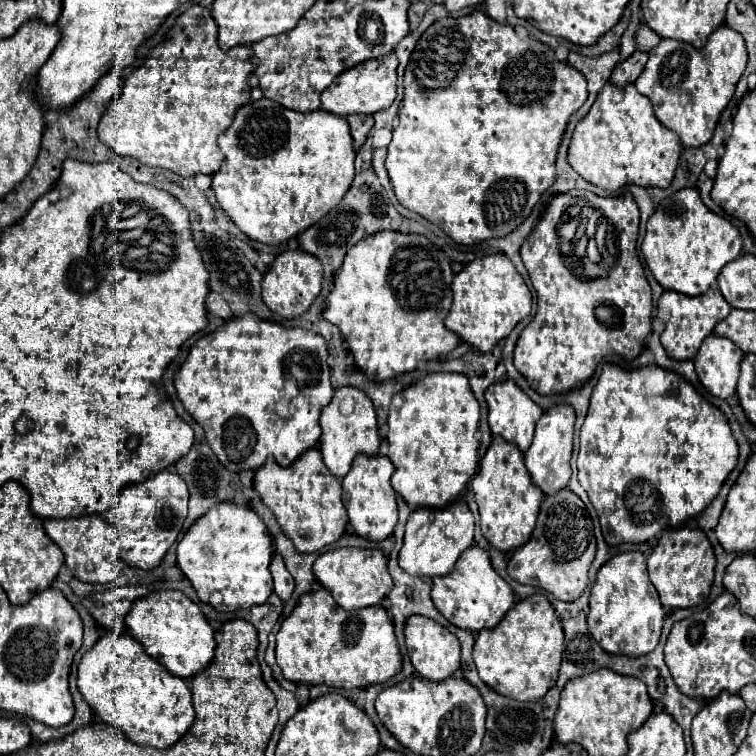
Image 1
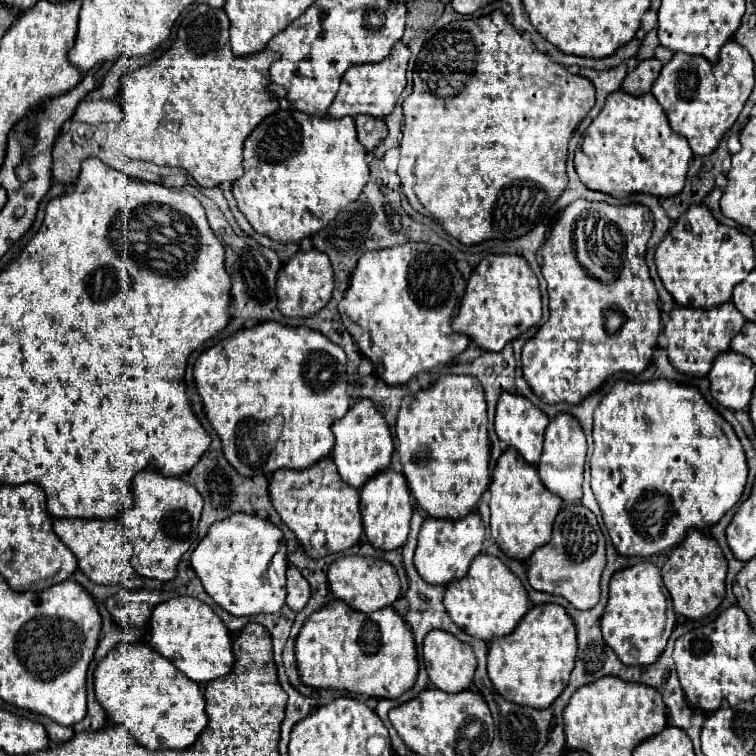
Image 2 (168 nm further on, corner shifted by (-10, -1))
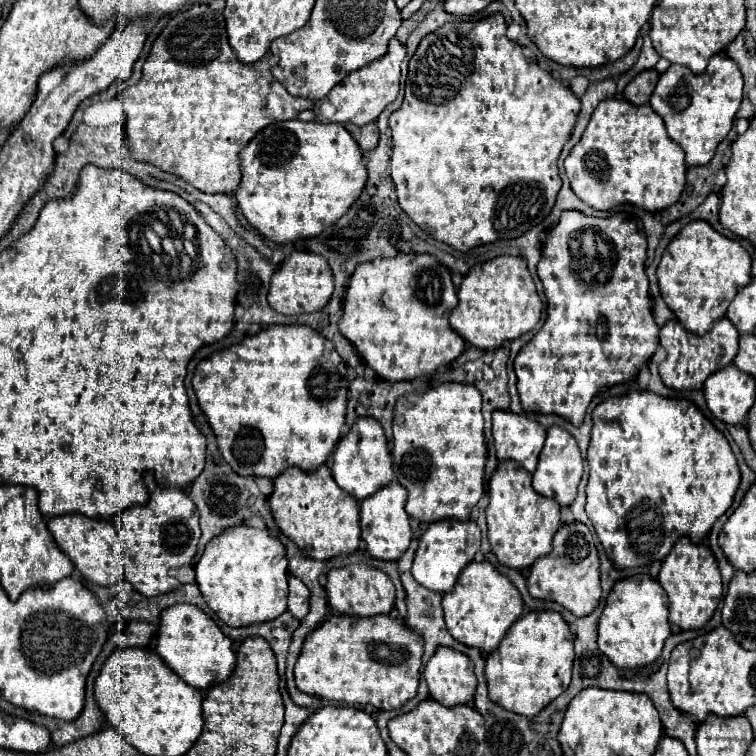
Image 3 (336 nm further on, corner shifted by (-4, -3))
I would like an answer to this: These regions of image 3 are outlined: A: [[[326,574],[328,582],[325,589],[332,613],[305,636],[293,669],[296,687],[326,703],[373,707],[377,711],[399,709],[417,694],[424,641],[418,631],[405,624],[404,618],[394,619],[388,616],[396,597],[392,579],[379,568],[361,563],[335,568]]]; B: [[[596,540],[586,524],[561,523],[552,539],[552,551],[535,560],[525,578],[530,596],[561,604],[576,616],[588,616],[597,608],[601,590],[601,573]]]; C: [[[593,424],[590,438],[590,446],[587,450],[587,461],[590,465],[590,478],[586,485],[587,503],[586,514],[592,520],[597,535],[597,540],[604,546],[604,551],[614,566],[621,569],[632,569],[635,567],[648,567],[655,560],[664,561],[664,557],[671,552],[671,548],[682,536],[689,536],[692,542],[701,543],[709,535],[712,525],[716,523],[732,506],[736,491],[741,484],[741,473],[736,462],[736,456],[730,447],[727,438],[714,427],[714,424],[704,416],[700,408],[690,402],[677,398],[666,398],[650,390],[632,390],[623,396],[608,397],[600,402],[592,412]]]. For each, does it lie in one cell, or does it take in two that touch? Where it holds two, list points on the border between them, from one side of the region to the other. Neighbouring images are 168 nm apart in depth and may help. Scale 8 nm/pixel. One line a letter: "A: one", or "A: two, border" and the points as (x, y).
A: two, border (332, 612), (357, 616), (387, 614)
B: one
C: one

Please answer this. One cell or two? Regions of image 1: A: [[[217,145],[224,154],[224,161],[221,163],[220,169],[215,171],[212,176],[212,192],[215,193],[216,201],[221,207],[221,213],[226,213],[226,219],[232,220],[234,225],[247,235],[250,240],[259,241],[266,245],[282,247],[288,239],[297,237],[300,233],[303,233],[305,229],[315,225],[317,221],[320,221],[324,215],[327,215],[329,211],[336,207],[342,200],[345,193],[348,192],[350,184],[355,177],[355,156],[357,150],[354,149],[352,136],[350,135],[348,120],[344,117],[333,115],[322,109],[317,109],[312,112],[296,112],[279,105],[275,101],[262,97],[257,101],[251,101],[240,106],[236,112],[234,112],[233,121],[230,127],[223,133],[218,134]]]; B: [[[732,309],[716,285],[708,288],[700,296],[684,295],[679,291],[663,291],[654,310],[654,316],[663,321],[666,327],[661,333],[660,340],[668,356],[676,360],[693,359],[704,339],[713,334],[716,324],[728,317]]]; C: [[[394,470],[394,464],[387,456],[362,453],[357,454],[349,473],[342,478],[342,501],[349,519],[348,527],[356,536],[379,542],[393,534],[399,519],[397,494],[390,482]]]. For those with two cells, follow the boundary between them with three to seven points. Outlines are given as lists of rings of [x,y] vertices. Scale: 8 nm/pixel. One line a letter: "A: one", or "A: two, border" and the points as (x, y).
A: one
B: one
C: one

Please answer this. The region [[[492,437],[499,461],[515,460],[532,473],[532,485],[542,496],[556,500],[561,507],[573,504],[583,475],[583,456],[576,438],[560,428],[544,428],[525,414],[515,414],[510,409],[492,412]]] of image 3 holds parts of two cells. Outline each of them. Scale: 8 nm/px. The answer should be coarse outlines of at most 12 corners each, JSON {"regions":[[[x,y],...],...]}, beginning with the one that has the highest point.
{"regions":[[[510,409],[493,411],[499,461],[533,473],[547,428]],[[547,428],[536,492],[570,507],[583,475],[576,438]]]}

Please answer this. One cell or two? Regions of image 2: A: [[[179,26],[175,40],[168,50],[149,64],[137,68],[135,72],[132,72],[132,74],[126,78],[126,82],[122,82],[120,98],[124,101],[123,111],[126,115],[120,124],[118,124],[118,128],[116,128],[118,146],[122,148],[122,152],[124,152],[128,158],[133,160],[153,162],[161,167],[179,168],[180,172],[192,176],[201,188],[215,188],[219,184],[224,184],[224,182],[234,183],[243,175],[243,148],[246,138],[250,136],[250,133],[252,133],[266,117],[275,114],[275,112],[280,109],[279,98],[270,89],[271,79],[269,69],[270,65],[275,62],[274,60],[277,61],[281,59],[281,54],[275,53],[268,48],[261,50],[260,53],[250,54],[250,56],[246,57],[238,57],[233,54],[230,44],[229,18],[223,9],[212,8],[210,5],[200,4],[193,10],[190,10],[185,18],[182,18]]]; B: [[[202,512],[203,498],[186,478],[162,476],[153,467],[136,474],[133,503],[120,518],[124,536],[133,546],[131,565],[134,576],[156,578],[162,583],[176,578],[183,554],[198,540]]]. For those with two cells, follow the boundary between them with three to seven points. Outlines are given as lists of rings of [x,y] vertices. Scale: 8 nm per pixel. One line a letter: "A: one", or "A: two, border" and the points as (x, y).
A: one
B: one

